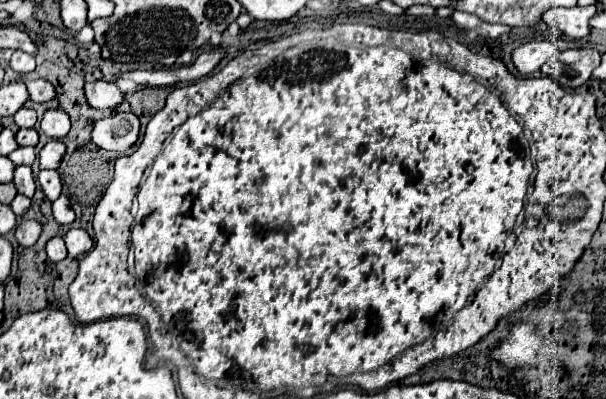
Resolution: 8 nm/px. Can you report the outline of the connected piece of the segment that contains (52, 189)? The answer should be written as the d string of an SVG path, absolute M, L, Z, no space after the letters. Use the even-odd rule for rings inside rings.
M41 170L39 176L37 176L37 180L39 180L45 196L47 196L51 202L57 200L57 196L61 194L61 178L59 178L57 170Z

